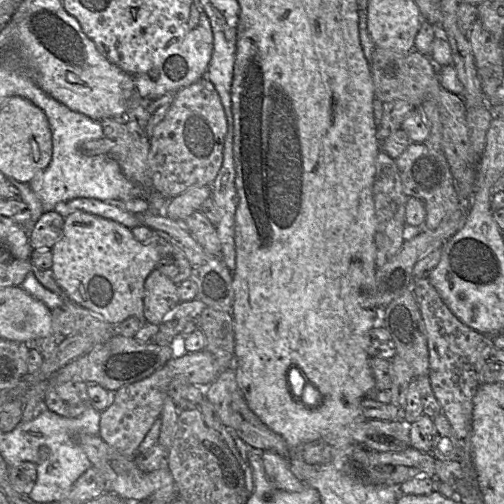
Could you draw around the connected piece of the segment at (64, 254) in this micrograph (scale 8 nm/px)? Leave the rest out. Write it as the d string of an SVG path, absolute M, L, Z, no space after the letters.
M75 210L65 215L61 237L51 251L51 270L67 300L113 325L131 316L145 321L145 280L159 261L156 239L141 243L123 224Z

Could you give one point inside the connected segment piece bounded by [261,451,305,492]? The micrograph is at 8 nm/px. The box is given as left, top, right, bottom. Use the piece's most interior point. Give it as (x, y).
(277, 468)

